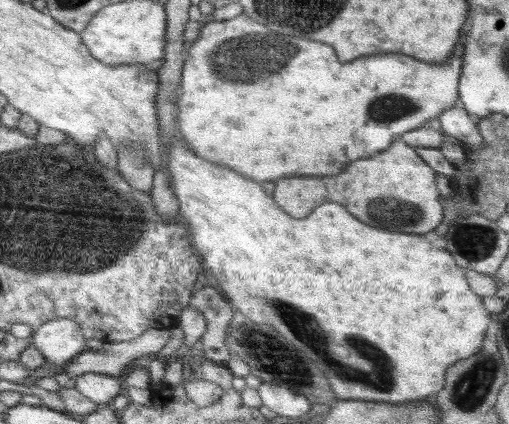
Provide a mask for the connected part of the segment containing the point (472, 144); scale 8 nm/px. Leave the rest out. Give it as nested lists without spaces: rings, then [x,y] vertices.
[[[460,104],[442,111],[437,117],[443,134],[448,134],[464,144],[468,151],[480,152],[485,149],[482,134],[478,131],[476,119]]]

